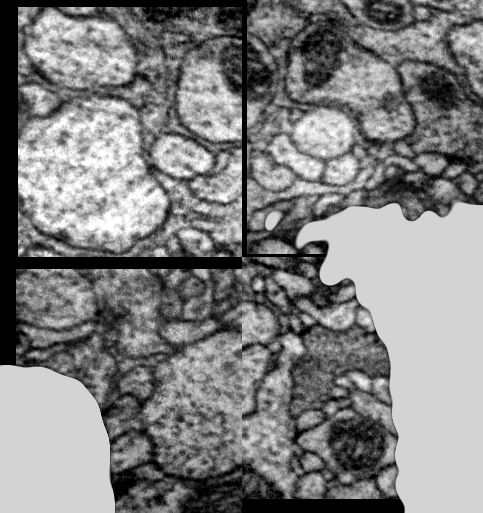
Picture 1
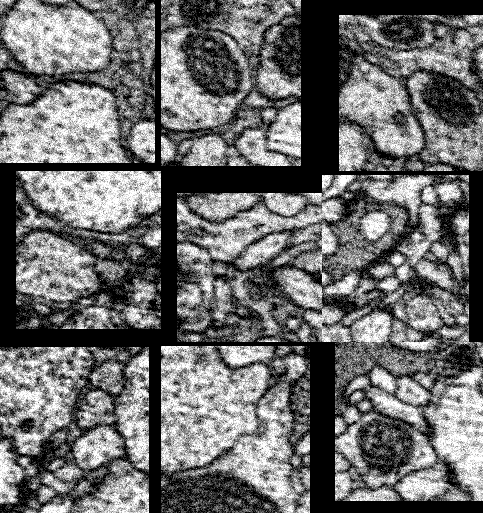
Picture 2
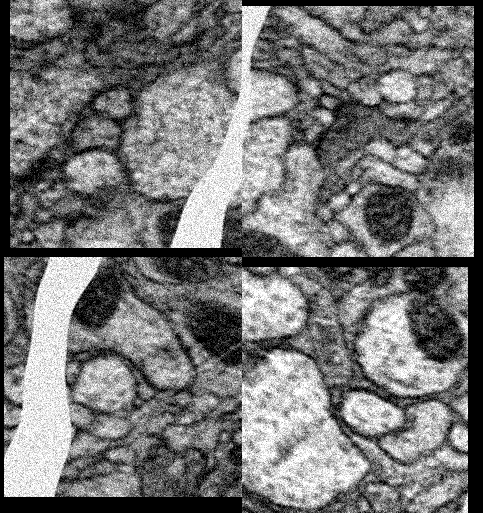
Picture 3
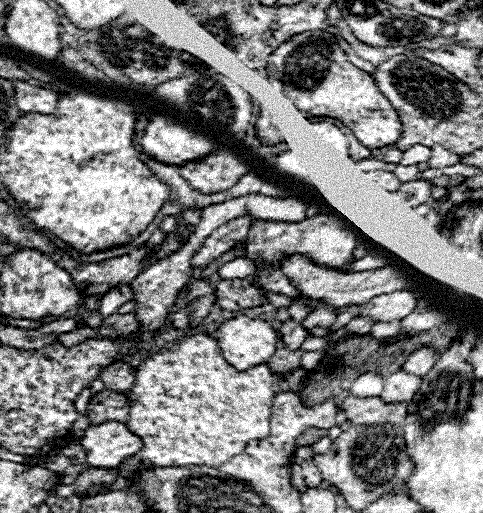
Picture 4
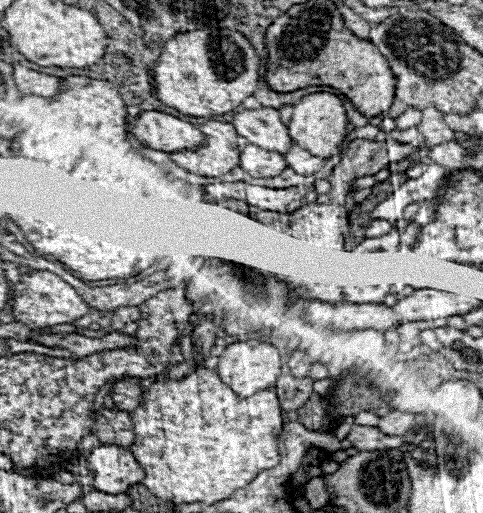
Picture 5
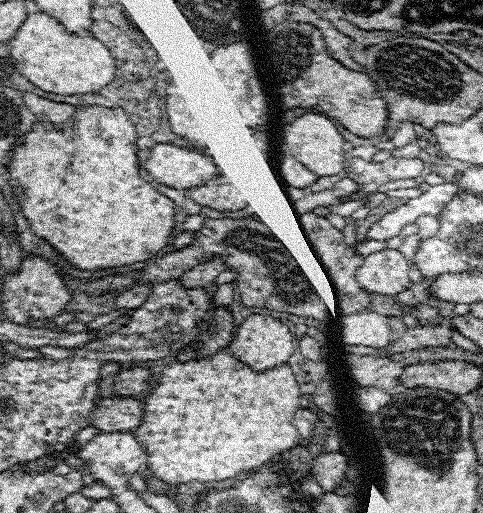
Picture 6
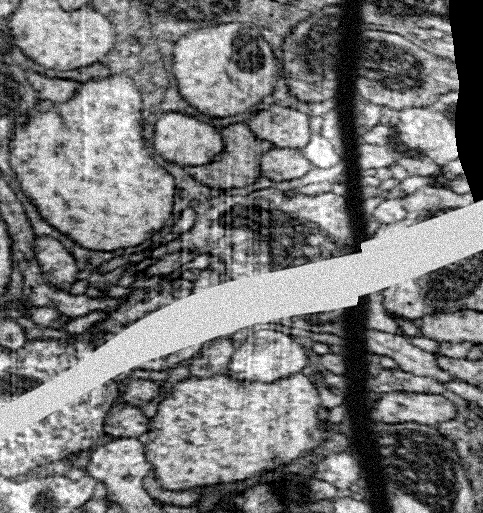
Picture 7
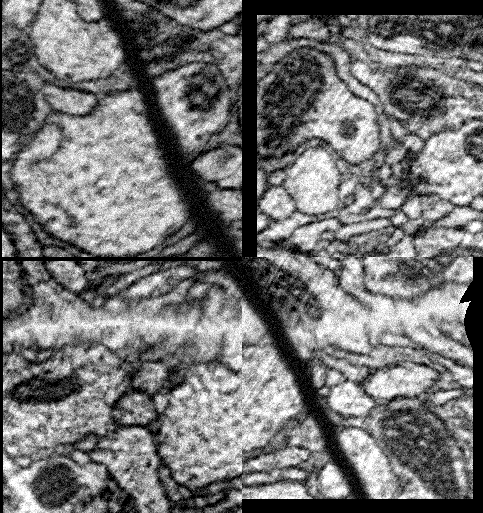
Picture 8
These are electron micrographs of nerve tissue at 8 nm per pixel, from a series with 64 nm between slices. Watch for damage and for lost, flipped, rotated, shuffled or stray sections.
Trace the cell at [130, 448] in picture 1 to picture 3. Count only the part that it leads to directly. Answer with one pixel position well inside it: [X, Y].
[88, 172]

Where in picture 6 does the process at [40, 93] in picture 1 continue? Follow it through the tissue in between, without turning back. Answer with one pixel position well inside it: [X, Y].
[59, 114]

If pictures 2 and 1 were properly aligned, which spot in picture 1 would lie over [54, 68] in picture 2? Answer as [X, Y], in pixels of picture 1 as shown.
[78, 84]

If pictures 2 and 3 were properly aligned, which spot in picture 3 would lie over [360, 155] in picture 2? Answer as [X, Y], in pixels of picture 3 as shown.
[129, 389]

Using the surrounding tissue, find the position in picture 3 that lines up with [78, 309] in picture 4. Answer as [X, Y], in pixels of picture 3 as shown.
[73, 32]

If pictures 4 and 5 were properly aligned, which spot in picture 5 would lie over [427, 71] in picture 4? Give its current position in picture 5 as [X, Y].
[426, 31]

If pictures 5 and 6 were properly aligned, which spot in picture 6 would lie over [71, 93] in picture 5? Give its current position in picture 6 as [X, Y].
[81, 120]

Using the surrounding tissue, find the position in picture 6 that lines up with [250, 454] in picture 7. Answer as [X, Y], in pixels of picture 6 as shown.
[240, 454]

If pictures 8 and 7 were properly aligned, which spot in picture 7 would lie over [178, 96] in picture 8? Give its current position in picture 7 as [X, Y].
[222, 54]

